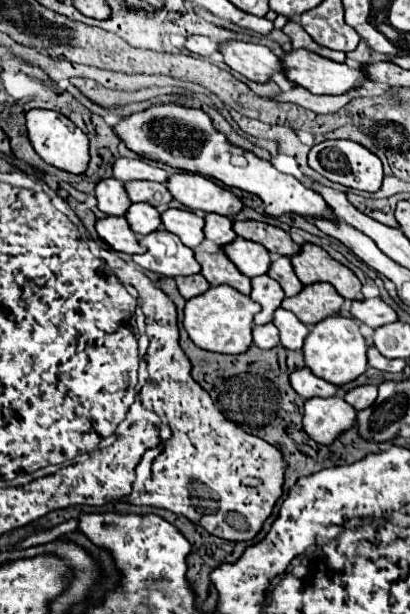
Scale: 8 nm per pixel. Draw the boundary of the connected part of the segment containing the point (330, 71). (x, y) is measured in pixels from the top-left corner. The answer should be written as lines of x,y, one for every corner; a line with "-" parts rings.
291,50
283,64
285,76
313,94
345,94
369,80
365,66
351,68
305,50

